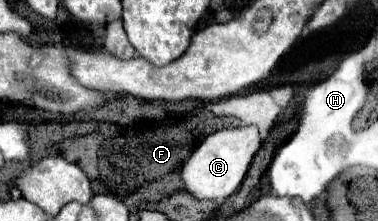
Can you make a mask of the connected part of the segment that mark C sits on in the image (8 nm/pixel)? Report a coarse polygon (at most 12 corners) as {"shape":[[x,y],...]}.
{"shape":[[255,126],[209,134],[181,168],[185,190],[223,204],[261,138]]}

